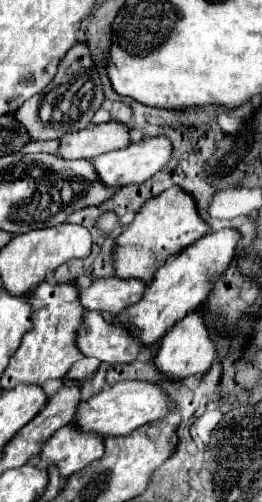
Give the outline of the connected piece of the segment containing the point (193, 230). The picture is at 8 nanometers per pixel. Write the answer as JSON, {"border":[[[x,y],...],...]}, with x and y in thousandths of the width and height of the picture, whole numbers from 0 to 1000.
{"border":[[[637,376],[607,392],[569,396],[515,436],[439,472],[424,496],[424,524],[439,548],[462,556],[531,556],[546,564],[576,564],[592,556],[592,540],[637,524],[653,508],[683,508],[729,484],[767,476],[790,464],[790,444],[767,440],[744,400],[698,376]]]}

